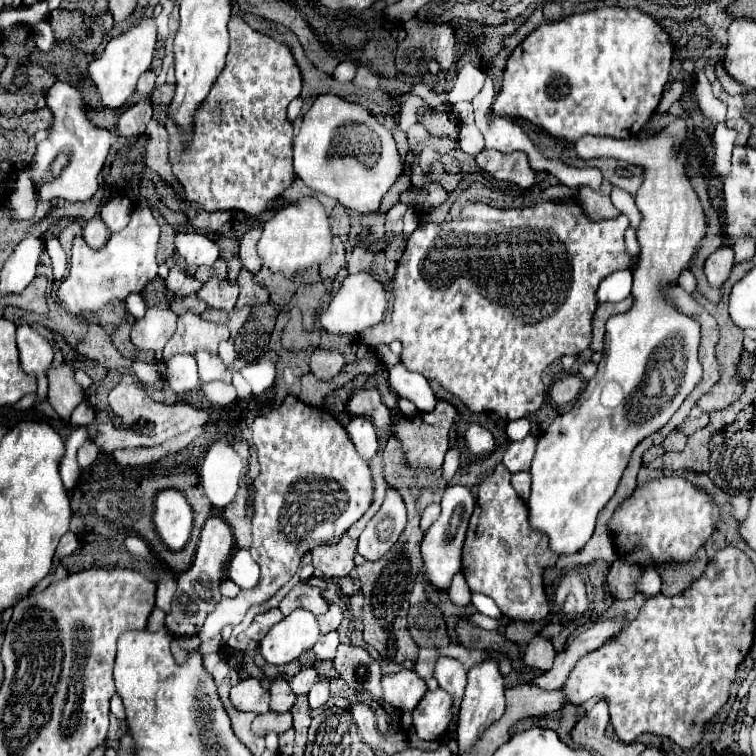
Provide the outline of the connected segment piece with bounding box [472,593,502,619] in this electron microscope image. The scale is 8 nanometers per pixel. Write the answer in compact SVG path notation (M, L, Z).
M474 593L474 595L472 595L472 603L474 603L474 607L476 607L480 613L484 613L484 615L488 615L488 617L492 617L492 619L500 619L500 617L502 617L498 605L496 605L490 597L486 597L486 595Z

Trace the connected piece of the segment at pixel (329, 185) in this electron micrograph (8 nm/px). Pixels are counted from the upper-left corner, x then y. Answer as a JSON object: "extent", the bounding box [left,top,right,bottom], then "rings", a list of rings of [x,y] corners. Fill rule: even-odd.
{"extent":[294,95,404,215],"rings":[[[320,95],[314,105],[304,115],[300,133],[294,137],[294,173],[314,191],[334,197],[346,209],[358,215],[370,215],[380,211],[382,197],[402,175],[404,163],[398,155],[392,133],[376,121],[368,111],[360,109],[360,105],[352,105],[336,95]]]}

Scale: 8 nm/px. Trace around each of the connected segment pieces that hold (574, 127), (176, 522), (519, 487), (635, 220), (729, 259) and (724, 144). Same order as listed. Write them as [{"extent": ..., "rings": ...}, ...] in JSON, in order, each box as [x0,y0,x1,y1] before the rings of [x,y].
[{"extent":[492,7,672,143],"rings":[[[600,7],[544,23],[512,51],[492,109],[510,119],[526,119],[570,143],[584,135],[632,137],[650,119],[668,83],[672,63],[670,41],[670,35],[636,7]]]},{"extent":[154,489,194,551],"rings":[[[166,489],[156,497],[154,505],[154,525],[158,535],[172,551],[180,551],[190,537],[194,521],[194,513],[186,497],[176,489]]]},{"extent":[512,473,530,501],"rings":[[[514,473],[512,475],[512,485],[516,493],[526,501],[530,497],[530,473]]]},{"extent":[612,187,642,227],"rings":[[[614,187],[614,191],[612,191],[612,203],[630,219],[630,225],[632,225],[632,227],[638,227],[642,215],[640,215],[640,211],[638,211],[632,195],[628,195],[626,191]]]},{"extent":[706,247,734,287],"rings":[[[720,247],[716,253],[712,253],[706,261],[706,277],[712,287],[722,287],[722,283],[728,279],[734,265],[734,253],[730,247]]]},{"extent":[714,123,736,179],"rings":[[[718,123],[716,133],[714,133],[714,147],[716,147],[714,169],[722,179],[728,175],[728,169],[730,169],[730,157],[732,157],[732,149],[734,149],[734,139],[736,139],[736,131],[730,129],[726,123]]]}]

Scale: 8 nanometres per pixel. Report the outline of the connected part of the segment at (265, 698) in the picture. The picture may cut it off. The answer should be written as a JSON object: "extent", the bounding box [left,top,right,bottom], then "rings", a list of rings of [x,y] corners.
{"extent":[232,677,270,713],"rings":[[[254,677],[242,679],[232,687],[232,705],[240,711],[268,713],[270,711],[270,693]]]}

